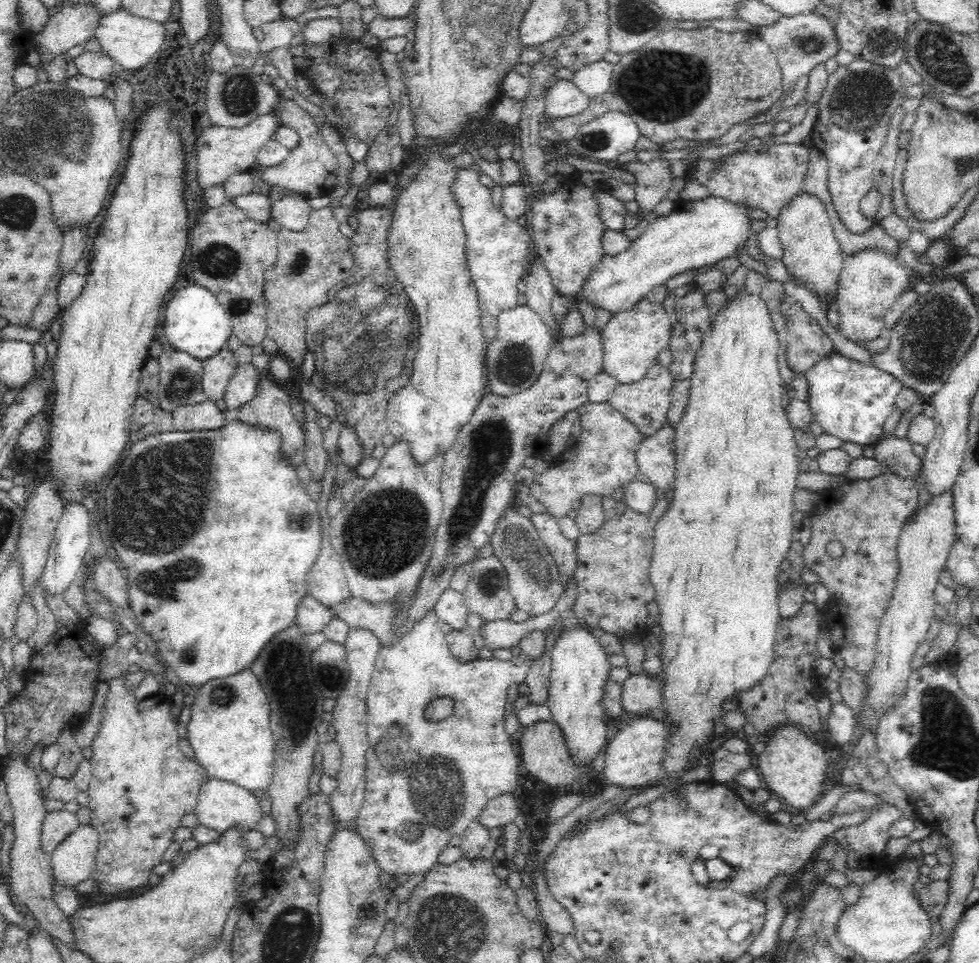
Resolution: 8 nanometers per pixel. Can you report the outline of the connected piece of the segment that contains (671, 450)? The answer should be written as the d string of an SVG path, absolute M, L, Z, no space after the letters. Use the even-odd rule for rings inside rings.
M669 425L662 426L656 434L643 438L637 448L636 460L639 466L640 477L650 481L660 491L672 490L675 480L676 453L674 446L675 427Z

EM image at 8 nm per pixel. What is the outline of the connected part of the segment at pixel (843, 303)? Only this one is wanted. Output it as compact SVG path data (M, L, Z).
M864 247L846 255L838 282L838 298L835 301L838 304L841 333L854 342L874 340L874 338L881 336L885 329L885 314L894 304L894 301L909 288L910 278L912 278L912 268L896 255L890 255L880 247Z

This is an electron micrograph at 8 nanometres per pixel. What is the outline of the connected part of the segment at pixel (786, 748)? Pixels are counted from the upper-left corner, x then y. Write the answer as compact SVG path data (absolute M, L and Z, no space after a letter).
M795 725L784 726L774 731L774 736L765 740L765 748L756 753L757 771L766 782L766 790L782 798L790 808L802 810L812 806L816 796L822 794L826 768L828 768L822 743L812 735L799 730Z

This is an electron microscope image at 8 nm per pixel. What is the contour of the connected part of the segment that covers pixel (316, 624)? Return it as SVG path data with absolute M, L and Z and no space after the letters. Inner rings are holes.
M307 595L298 604L295 624L305 635L317 633L323 631L333 615L326 606Z

